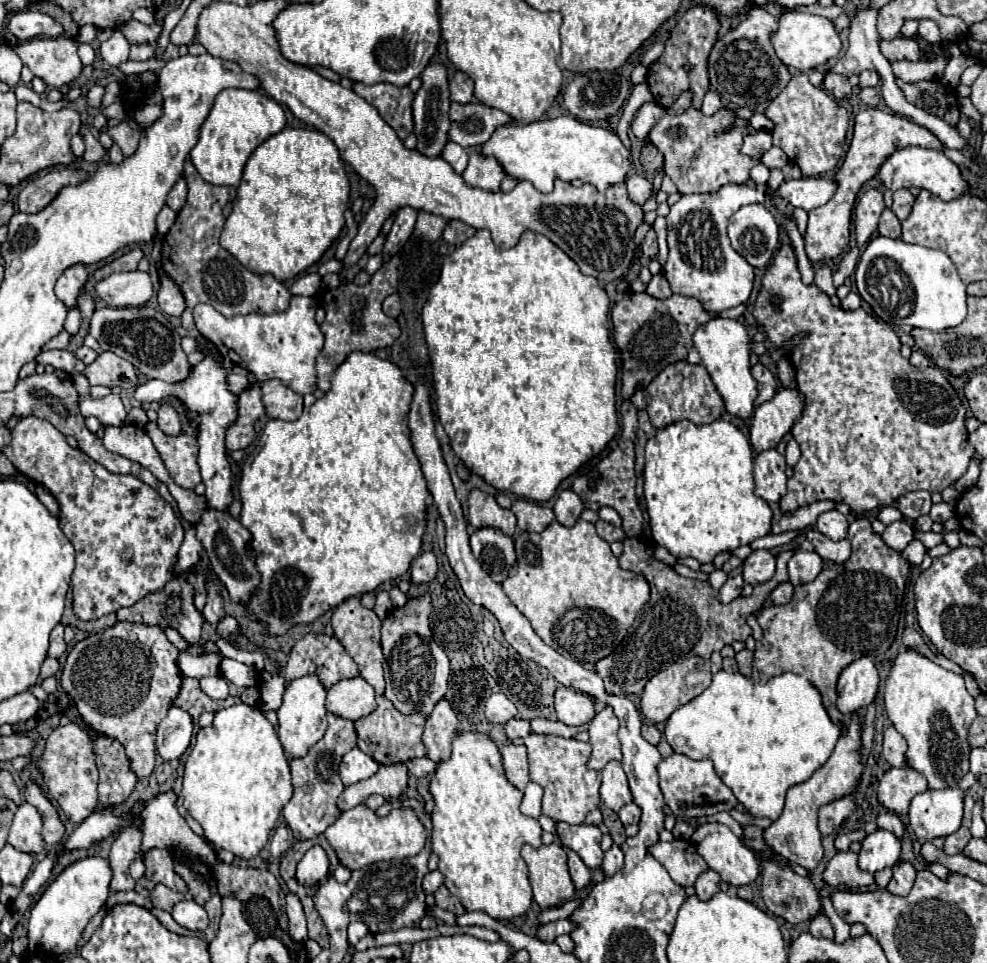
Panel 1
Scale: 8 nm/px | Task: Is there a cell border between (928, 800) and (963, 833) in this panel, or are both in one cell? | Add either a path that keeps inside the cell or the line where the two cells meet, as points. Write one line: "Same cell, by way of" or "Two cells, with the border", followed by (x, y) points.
Two cells, with the border (944, 838), (947, 838), (951, 833), (955, 833), (961, 827), (964, 815), (964, 800), (967, 794)

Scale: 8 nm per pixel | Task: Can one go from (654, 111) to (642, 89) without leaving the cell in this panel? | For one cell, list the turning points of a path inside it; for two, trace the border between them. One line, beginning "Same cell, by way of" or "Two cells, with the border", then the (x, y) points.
Two cells, with the border (630, 131), (631, 123), (633, 122), (633, 119), (635, 118), (637, 111), (639, 111), (639, 109), (643, 105), (655, 102)

